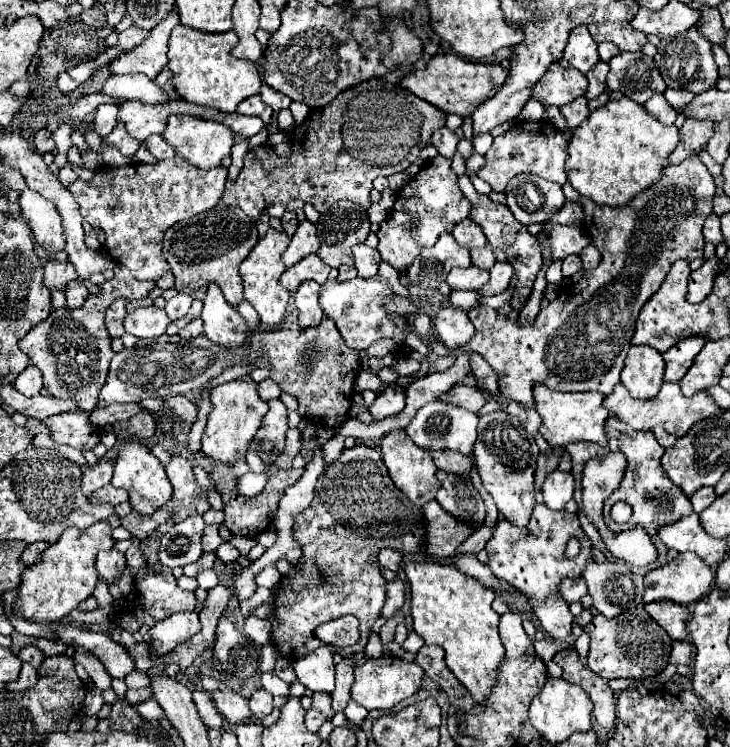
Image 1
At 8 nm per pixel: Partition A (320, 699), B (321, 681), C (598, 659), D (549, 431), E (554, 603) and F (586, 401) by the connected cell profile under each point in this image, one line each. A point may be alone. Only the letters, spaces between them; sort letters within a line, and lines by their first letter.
A
B
C
D F
E

